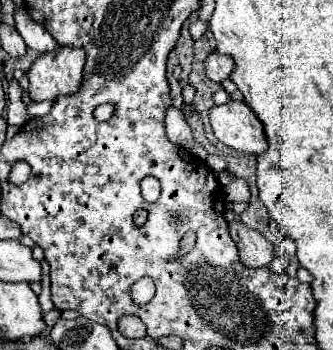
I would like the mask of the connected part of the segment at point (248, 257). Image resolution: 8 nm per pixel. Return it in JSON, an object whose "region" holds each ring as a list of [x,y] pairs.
{"region":[[[233,220],[229,224],[229,232],[231,232],[231,238],[237,244],[239,258],[241,258],[243,266],[255,268],[255,270],[271,266],[275,248],[269,244],[269,240],[265,240],[259,232],[249,230],[247,226],[243,226],[237,220]]]}

